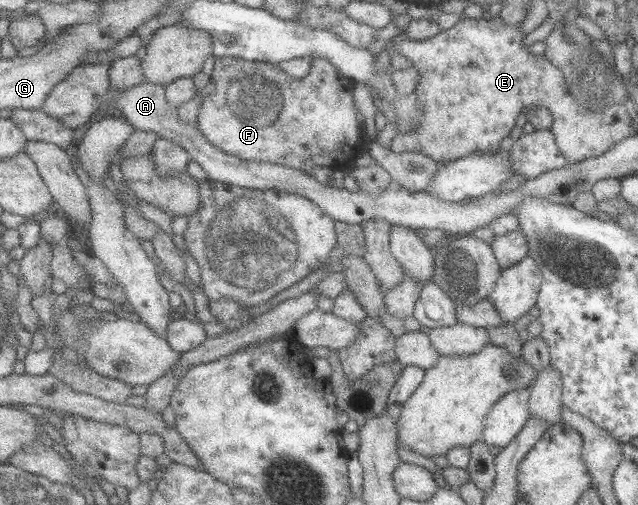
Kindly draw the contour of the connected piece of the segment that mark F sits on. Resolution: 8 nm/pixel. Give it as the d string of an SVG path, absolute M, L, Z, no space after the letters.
M216 57L213 73L215 89L203 95L199 112L199 129L227 154L243 160L267 161L289 166L313 176L315 168L327 166L342 171L354 167L354 160L362 154L365 144L357 106L353 101L355 82L347 78L331 61L315 58L309 74L295 78L279 68L278 63L247 61L236 57Z

